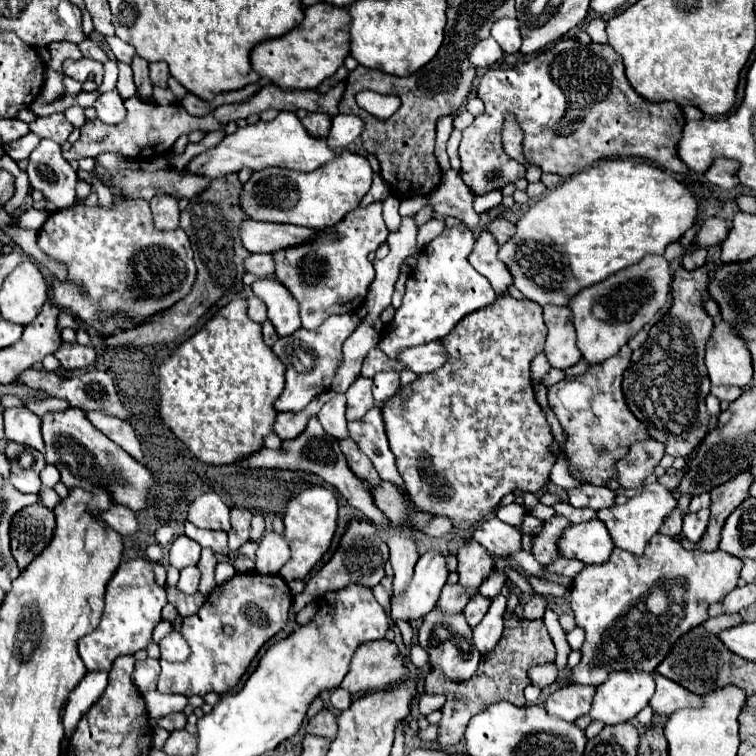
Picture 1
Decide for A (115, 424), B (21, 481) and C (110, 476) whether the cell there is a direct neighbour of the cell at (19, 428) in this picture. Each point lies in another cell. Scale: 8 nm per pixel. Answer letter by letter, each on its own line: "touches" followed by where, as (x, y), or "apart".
A: apart
B: touches (27, 445)
C: touches (42, 435)

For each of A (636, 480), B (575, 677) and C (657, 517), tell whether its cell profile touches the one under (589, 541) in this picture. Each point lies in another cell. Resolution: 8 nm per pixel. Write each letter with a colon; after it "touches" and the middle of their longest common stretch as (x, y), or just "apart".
A: apart
B: touches (604, 561)
C: touches (607, 530)

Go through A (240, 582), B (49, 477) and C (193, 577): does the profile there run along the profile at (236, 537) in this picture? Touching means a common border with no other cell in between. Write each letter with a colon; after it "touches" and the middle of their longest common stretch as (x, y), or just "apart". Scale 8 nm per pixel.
A: apart
B: apart
C: apart

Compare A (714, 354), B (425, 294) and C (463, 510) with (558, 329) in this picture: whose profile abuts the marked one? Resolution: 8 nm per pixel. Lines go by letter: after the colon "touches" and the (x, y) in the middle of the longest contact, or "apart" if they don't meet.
A: apart
B: apart
C: touches (546, 328)

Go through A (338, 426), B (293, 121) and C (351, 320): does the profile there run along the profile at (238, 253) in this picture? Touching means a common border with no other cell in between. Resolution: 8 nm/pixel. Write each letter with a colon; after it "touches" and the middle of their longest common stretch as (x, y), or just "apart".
A: apart
B: touches (224, 174)
C: apart

